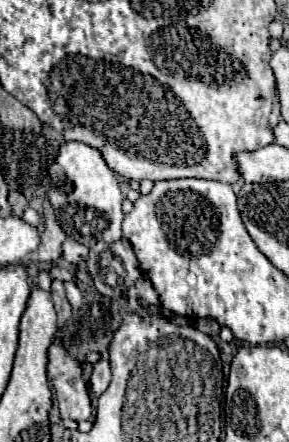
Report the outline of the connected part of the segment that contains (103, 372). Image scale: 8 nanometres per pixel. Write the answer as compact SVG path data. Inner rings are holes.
M99 360L93 368L93 376L91 376L91 392L93 396L101 396L107 386L109 386L109 380L111 380L111 366L109 366L109 360Z

